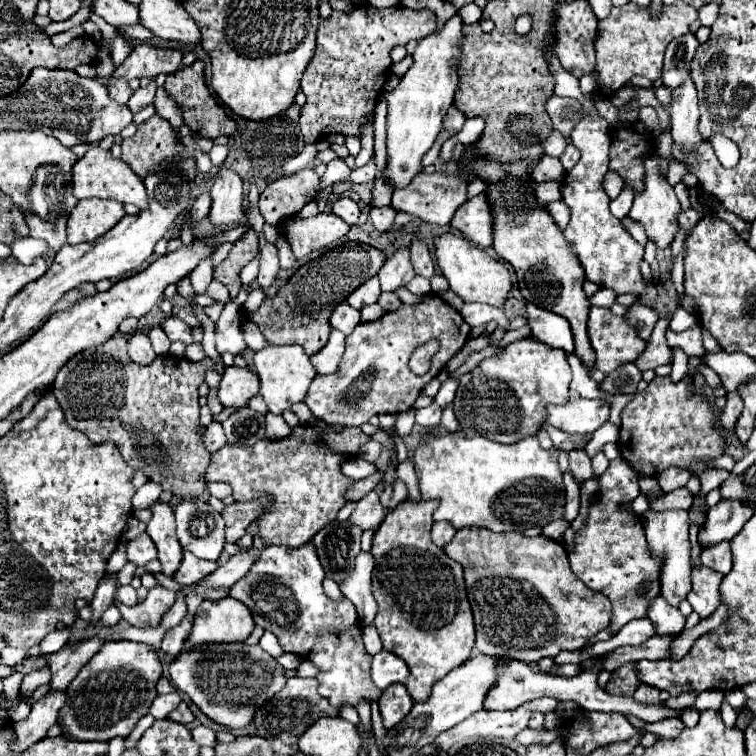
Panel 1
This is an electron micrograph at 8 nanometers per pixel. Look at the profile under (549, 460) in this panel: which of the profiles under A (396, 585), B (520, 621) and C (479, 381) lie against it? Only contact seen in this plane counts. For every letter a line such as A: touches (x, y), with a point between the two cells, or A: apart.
A: touches (436, 508)
B: touches (488, 529)
C: touches (497, 441)

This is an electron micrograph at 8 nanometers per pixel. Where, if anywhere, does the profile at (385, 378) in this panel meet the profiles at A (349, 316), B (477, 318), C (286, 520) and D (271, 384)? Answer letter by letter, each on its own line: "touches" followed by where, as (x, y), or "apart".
A: touches (353, 329)
B: touches (464, 319)
C: touches (352, 426)
D: touches (308, 387)

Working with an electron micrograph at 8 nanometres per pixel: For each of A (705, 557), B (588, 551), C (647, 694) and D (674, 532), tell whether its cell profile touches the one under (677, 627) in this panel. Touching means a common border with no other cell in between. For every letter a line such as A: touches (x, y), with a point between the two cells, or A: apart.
A: apart
B: touches (649, 605)
C: apart
D: touches (667, 601)

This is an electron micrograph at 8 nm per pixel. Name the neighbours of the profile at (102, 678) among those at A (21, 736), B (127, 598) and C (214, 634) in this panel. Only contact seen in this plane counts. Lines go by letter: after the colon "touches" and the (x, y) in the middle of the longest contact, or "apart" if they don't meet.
A: touches (61, 707)
B: apart
C: apart

